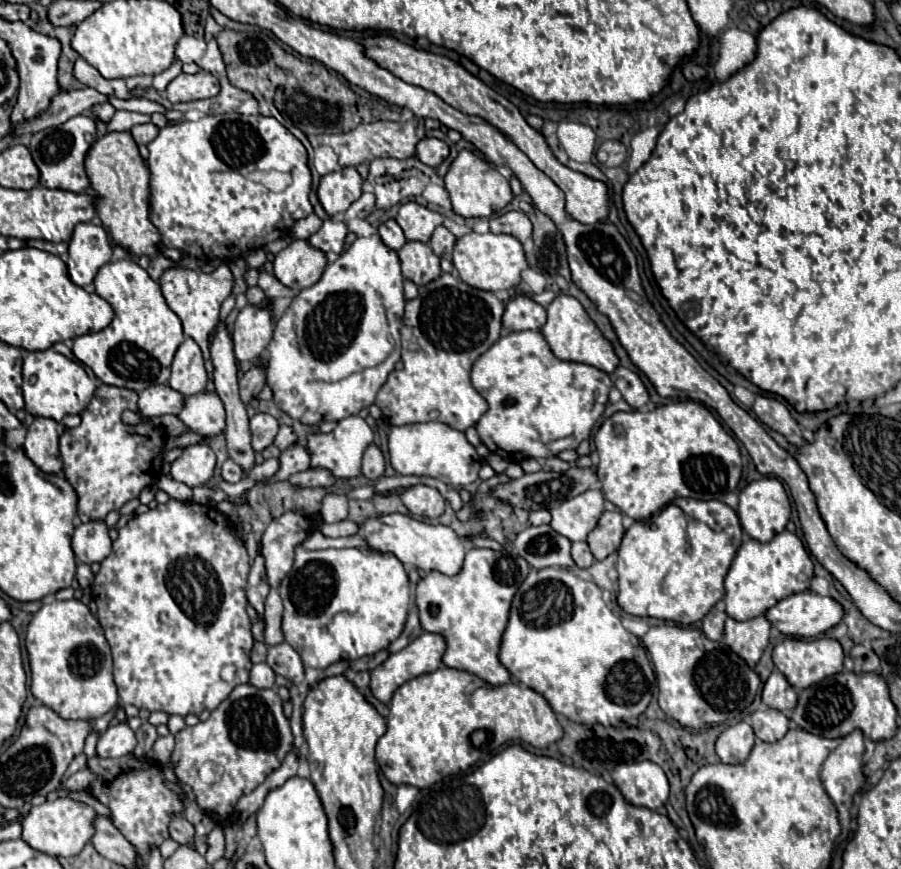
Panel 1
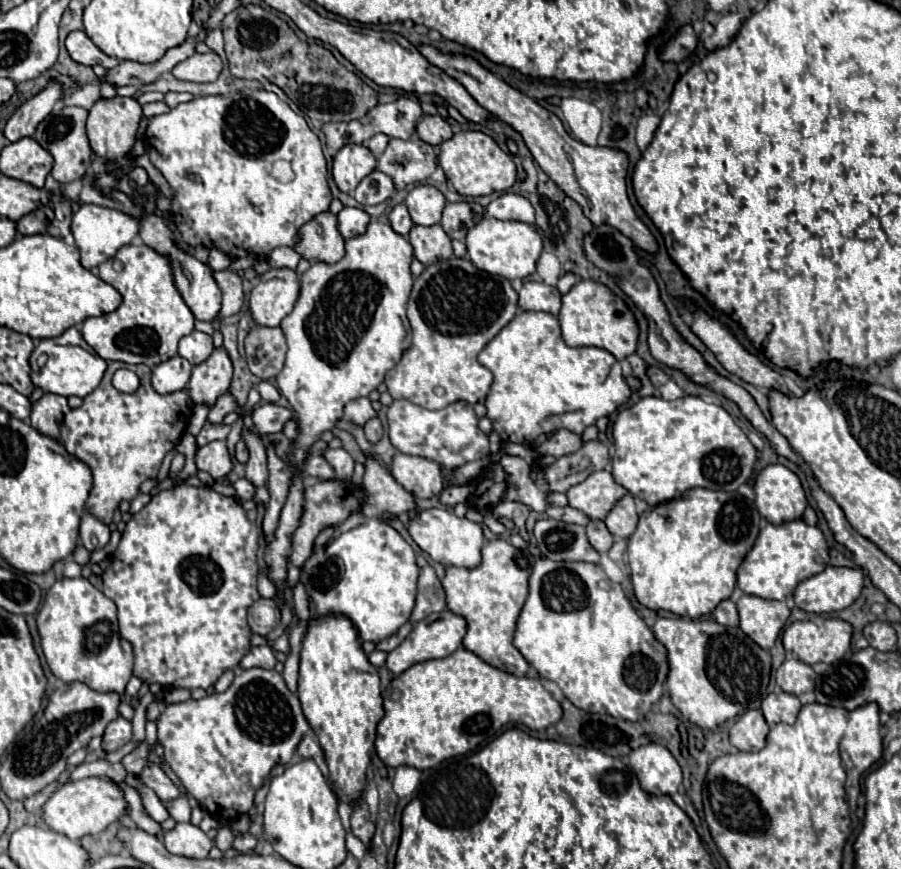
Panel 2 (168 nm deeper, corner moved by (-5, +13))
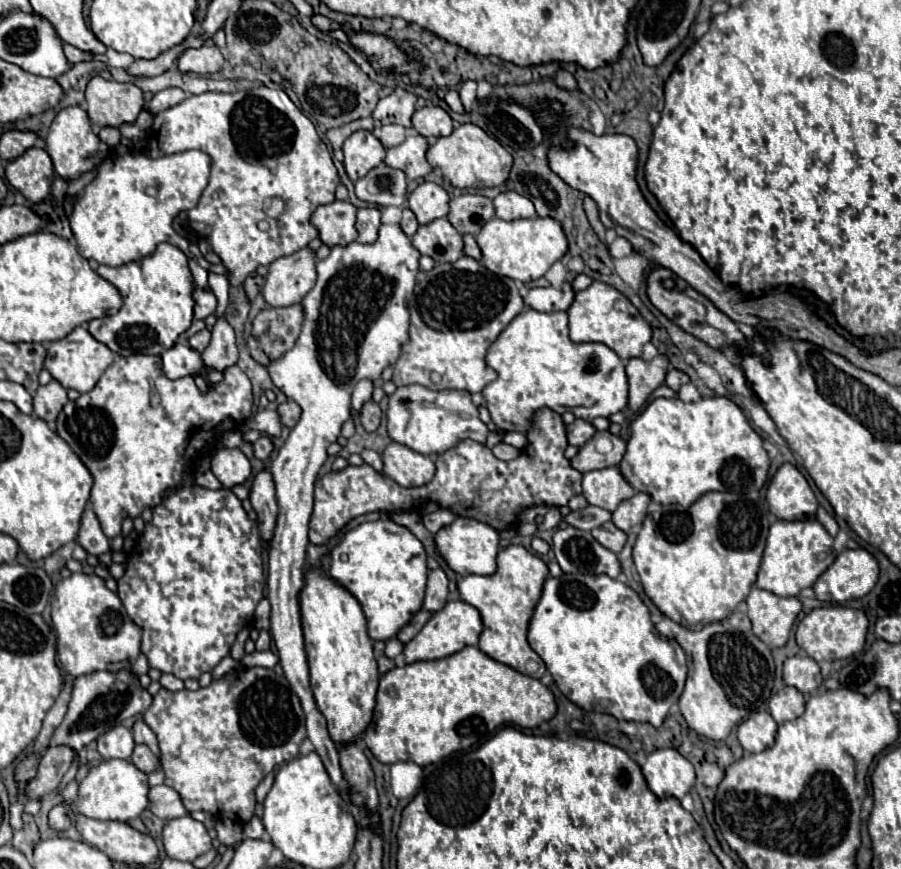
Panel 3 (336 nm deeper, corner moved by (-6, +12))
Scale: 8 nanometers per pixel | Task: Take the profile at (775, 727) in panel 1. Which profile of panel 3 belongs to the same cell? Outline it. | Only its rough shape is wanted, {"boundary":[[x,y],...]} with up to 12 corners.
{"boundary":[[785,687],[771,697],[769,711],[777,723],[805,711],[805,695]]}

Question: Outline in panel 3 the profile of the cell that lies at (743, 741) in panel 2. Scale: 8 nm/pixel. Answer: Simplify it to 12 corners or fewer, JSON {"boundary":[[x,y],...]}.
{"boundary":[[765,711],[753,713],[737,729],[747,753],[775,743],[777,723]]}

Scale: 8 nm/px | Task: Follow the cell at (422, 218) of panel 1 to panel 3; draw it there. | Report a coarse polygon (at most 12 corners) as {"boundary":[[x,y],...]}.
{"boundary":[[421,183],[407,201],[421,225],[445,217],[449,195]]}

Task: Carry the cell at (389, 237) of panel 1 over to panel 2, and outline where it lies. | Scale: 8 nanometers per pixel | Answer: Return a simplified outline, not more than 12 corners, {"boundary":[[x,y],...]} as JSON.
{"boundary":[[404,204],[388,214],[392,230],[408,236],[414,226]]}

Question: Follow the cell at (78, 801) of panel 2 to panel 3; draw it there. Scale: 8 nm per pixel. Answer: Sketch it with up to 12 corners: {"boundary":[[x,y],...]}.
{"boundary":[[109,759],[79,783],[75,813],[131,821],[149,783],[129,759]]}

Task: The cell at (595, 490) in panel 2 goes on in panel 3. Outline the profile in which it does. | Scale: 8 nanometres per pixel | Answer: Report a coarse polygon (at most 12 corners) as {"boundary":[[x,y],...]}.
{"boundary":[[619,467],[583,475],[589,505],[613,513],[635,495]]}

